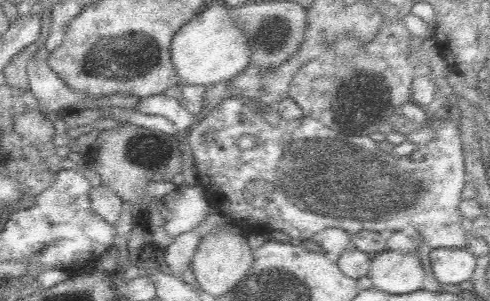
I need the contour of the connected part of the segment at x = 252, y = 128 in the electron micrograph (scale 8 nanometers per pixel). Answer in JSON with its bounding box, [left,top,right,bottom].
[188,96,470,250]

